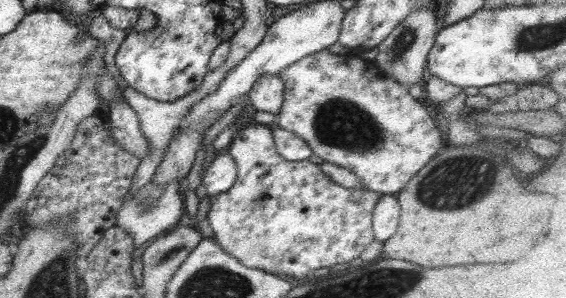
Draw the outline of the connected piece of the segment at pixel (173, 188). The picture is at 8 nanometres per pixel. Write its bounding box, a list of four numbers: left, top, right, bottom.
[115,180,183,249]

